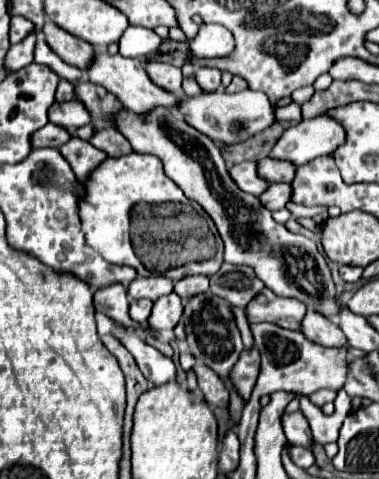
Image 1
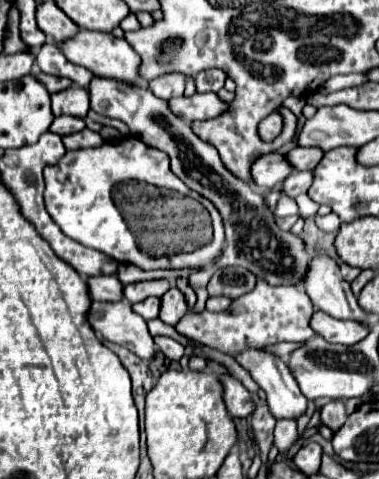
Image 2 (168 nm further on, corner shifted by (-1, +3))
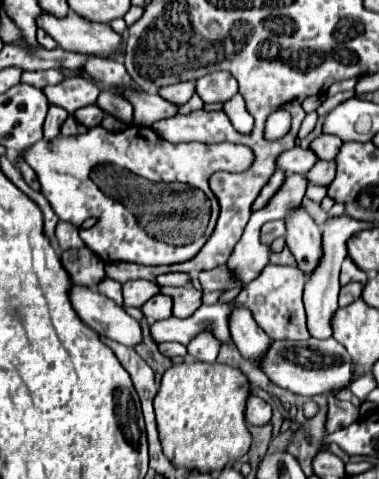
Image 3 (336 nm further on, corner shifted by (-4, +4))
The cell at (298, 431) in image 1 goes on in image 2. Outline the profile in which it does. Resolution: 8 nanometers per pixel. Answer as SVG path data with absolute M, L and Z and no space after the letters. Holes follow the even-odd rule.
M251 348L251 350L243 350L237 356L237 362L251 374L251 378L267 394L267 406L269 406L269 412L273 414L275 420L299 420L305 414L307 398L303 398L293 374L287 370L287 364L283 360L279 360L277 356L273 356L269 352L263 352L259 348Z

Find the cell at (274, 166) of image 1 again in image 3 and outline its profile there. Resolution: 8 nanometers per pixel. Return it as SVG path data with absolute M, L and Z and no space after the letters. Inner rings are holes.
M322 133L320 137L316 137L316 139L312 141L312 145L310 145L310 147L314 147L314 153L318 153L318 157L320 157L320 159L332 161L332 159L338 155L340 147L342 147L342 139L340 139L340 137L336 137L336 135Z

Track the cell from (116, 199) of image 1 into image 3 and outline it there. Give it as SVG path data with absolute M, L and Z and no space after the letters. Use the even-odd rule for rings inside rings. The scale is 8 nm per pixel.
M96 125L88 129L86 133L62 137L58 135L52 141L38 141L22 151L24 161L34 169L40 191L50 201L54 213L58 213L58 219L68 221L78 227L80 239L104 261L104 263L116 263L116 261L133 262L140 265L170 265L170 263L182 263L192 259L206 239L210 237L210 229L206 227L204 235L198 237L190 245L172 247L164 241L158 241L150 237L136 217L116 199L116 193L124 193L124 189L116 189L116 183L110 185L114 175L118 173L118 167L126 167L138 177L144 177L148 181L178 181L186 183L190 187L206 187L208 177L216 171L210 169L212 157L218 155L218 171L228 173L242 173L254 163L254 153L246 145L236 143L170 143L150 127L126 127L124 131L112 133L106 131L102 125ZM106 175L110 177L110 183L106 183ZM206 179L206 183L202 183ZM88 217L96 217L98 223L90 229L82 229L82 223Z

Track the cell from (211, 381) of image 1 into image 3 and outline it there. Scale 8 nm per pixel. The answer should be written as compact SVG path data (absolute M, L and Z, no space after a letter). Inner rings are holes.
M250 395L248 407L246 407L246 421L250 425L266 425L270 423L270 417L272 417L272 407L266 401Z

